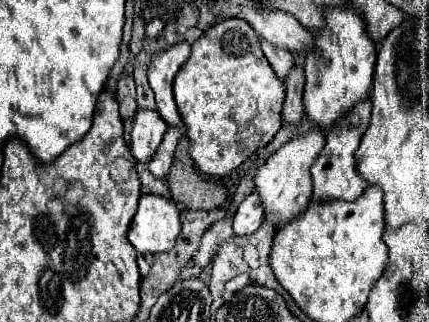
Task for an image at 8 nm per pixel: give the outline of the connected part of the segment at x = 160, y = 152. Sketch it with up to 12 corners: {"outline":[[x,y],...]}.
{"outline":[[168,126],[148,170],[166,178],[172,154],[186,128]]}

